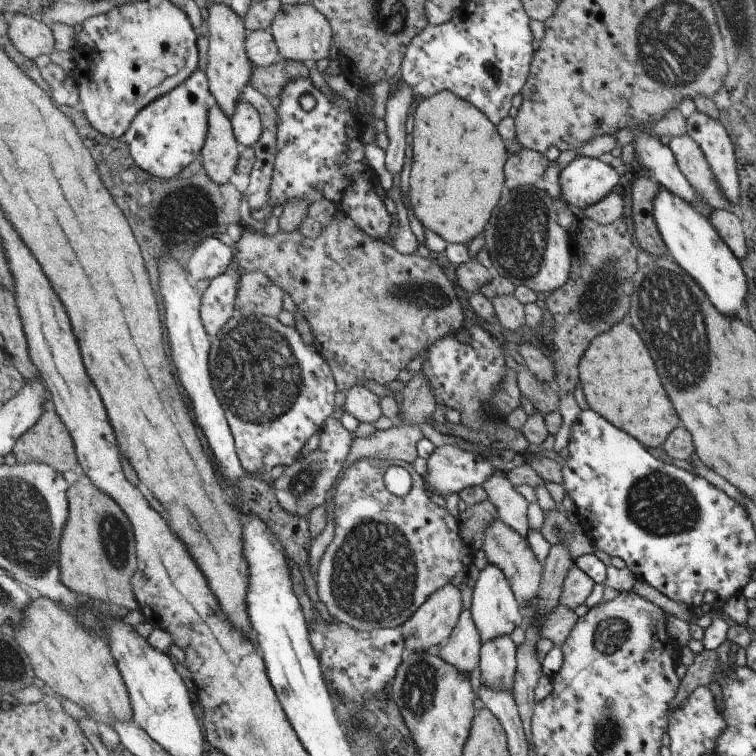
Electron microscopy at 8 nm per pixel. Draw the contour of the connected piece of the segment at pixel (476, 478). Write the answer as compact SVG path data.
M443 445L427 460L426 490L442 496L459 494L467 486L483 486L495 472L493 464L475 452Z

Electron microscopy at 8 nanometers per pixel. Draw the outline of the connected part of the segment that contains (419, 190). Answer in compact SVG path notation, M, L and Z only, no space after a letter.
M443 91L435 96L422 99L414 112L415 158L413 158L413 176L409 200L416 218L423 227L437 233L447 243L470 243L479 236L493 210L497 208L503 188L505 188L505 164L511 152L507 150L497 126L487 115L451 91Z

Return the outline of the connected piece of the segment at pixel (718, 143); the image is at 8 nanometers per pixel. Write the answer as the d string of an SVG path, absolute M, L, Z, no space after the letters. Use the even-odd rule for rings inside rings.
M697 110L693 111L685 120L687 128L686 134L699 145L724 197L732 205L737 206L739 198L737 167L735 166L735 157L733 157L733 144L731 140L729 140L729 137L727 137L725 129L723 129L723 126L718 120L709 118L705 113Z

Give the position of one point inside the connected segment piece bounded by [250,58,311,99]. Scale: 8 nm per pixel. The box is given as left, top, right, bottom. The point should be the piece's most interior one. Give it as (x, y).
(271, 80)

